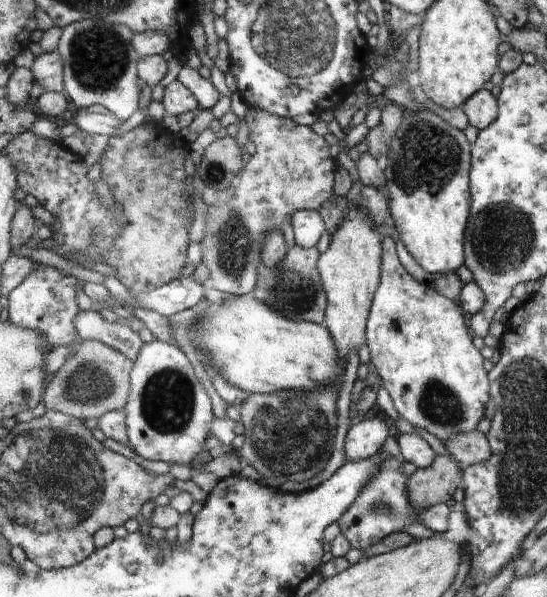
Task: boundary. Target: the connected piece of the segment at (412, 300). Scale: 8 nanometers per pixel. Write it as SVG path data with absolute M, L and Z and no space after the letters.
M383 233L382 237L382 275L381 283L378 285L377 293L375 293L373 307L370 309L369 323L366 325L366 344L370 349L370 359L373 365L377 368L377 373L381 376L383 385L385 385L393 405L399 413L399 418L405 418L413 427L423 427L427 429L431 435L435 435L441 441L451 440L458 433L471 432L478 427L479 421L483 417L483 409L485 409L485 403L489 401L489 382L487 379L487 373L483 369L483 357L479 353L479 349L473 347L473 341L471 341L471 335L469 335L469 329L465 325L465 319L463 319L463 312L457 303L453 303L453 300L449 301L447 297L442 296L436 289L427 287L427 284L421 285L419 281L415 281L405 269L403 265L399 263L397 259L397 253L395 253L395 241L391 237L387 237Z

